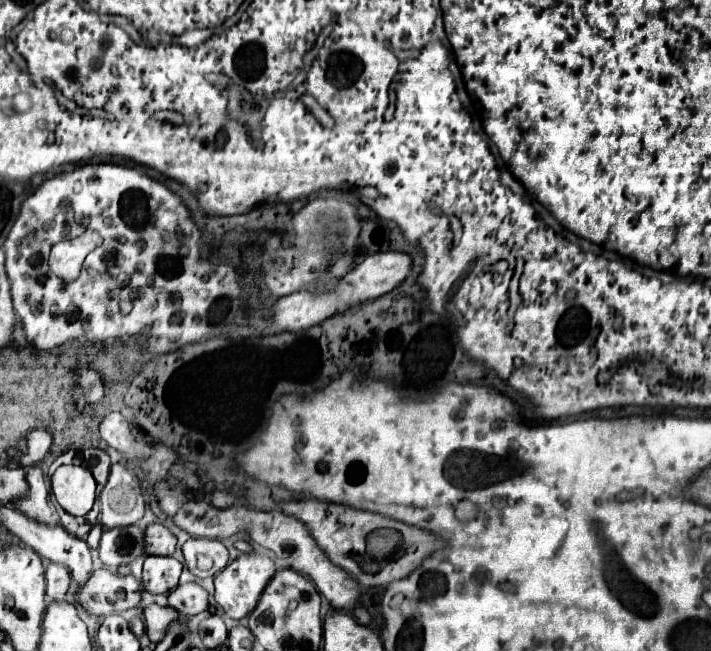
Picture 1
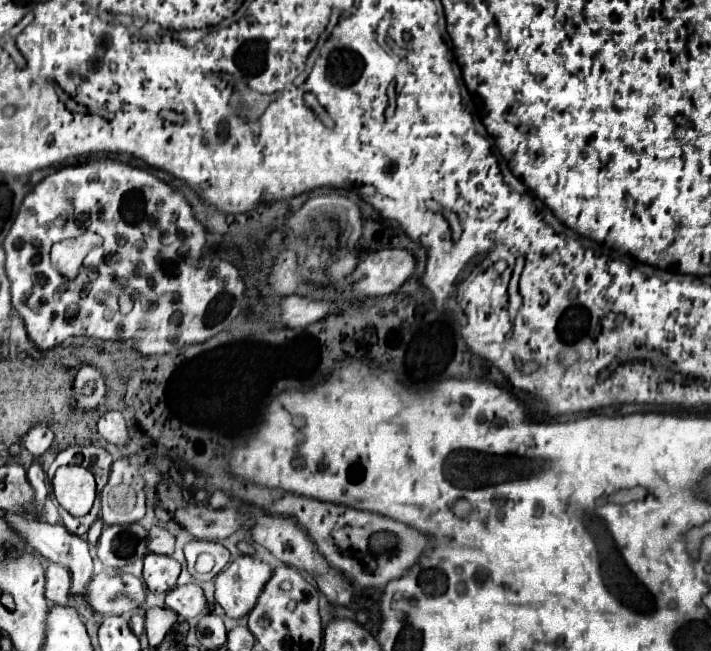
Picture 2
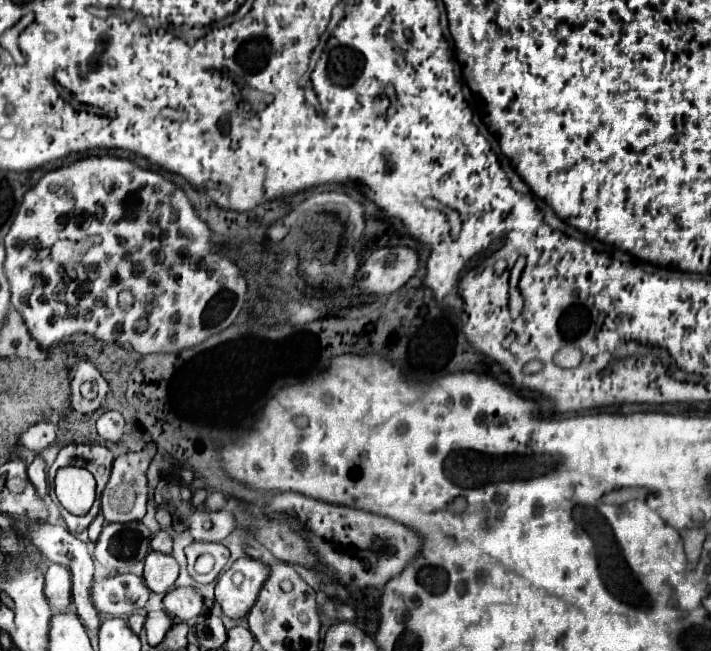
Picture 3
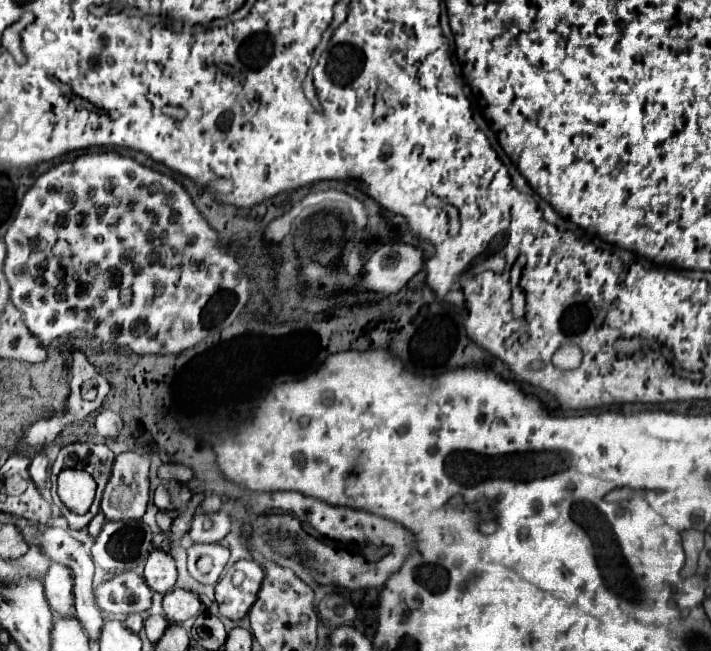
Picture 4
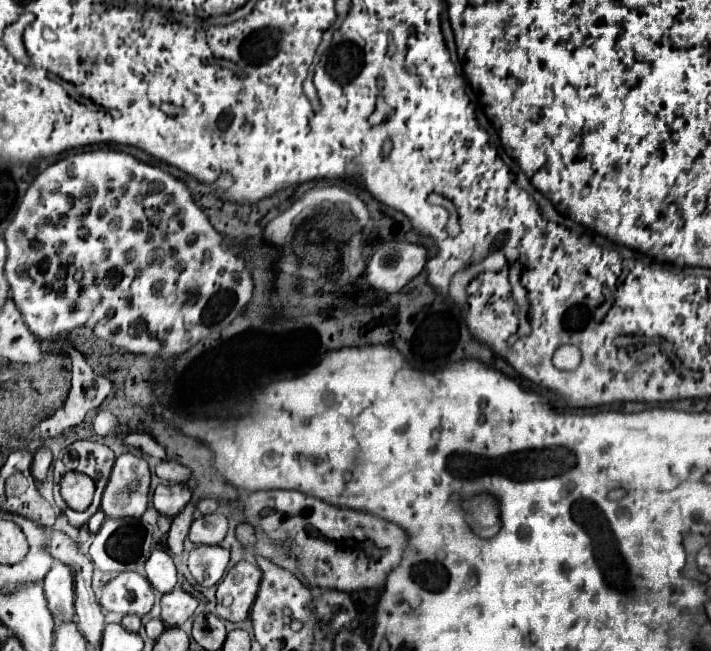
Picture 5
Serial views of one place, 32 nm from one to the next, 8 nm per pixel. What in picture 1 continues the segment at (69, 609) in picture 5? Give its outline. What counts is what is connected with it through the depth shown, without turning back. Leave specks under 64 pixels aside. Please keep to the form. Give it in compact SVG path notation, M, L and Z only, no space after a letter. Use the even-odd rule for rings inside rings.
M48 564L46 568L46 596L48 600L66 600L70 588L70 572L62 564Z

